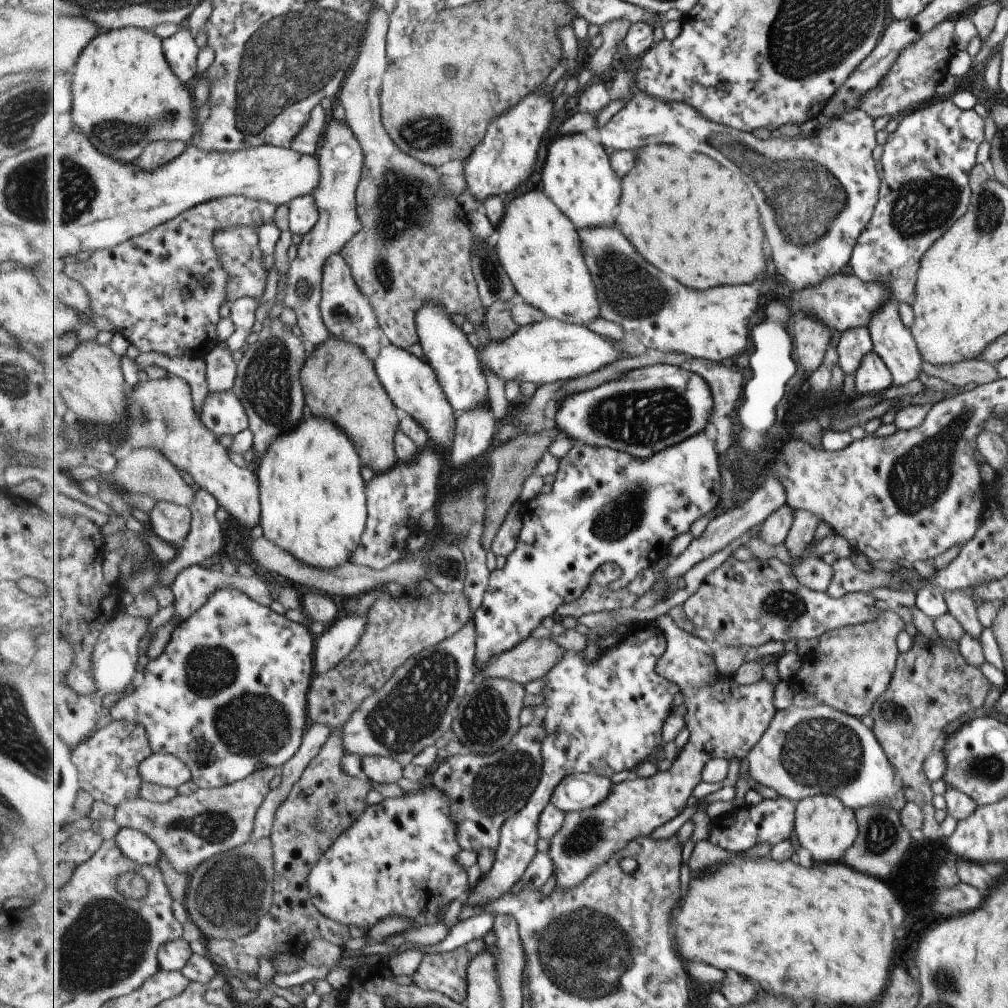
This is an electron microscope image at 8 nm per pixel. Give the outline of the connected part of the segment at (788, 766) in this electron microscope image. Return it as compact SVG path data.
M793 704L780 710L763 738L749 751L747 759L751 777L757 783L773 788L778 795L793 799L796 803L819 793L839 797L852 811L863 805L883 803L899 812L906 803L897 784L897 774L892 771L873 730L863 725L857 717L825 705L800 707Z

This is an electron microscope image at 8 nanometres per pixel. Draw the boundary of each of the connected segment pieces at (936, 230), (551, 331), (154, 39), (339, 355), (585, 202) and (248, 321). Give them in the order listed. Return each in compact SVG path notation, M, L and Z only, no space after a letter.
M951 96L943 97L933 104L927 104L923 108L919 108L907 114L901 122L898 123L896 130L887 135L881 156L881 174L879 176L878 197L875 203L875 218L871 219L871 226L867 226L867 230L863 230L863 238L859 238L859 246L854 246L853 254L851 254L849 266L851 267L852 274L857 278L862 279L866 283L878 283L883 287L890 296L899 303L911 306L914 299L914 290L916 283L916 272L918 269L919 259L922 254L958 219L963 216L964 210L967 208L971 190L967 183L967 175L969 170L973 168L976 163L976 152L978 146L983 142L983 129L984 123L982 119L973 111L973 109L962 110L953 105Z
M545 317L545 320L541 322L521 327L509 338L500 341L491 340L478 354L478 359L480 360L482 369L490 370L490 372L504 381L534 382L540 387L544 384L590 375L602 369L605 365L610 365L615 361L620 361L625 357L631 356L627 350L623 351L622 347L618 346L618 341L611 340L611 338L607 338L605 335L600 335L585 325Z
M127 27L101 32L86 46L73 71L69 81L74 98L74 121L77 129L85 133L102 153L129 163L142 156L151 141L161 137L194 144L199 128L193 96L182 79L175 74L167 60L163 40L153 31L147 28Z
M330 336L308 354L300 377L305 394L307 394L307 408L311 408L315 416L335 418L335 422L339 422L339 426L343 426L345 430L351 430L351 438L355 438L355 442L359 442L359 454L362 456L363 464L370 466L376 475L388 471L399 462L395 437L400 429L400 416L398 406L395 406L382 382L379 382L379 378L377 378L374 363L367 358L362 346Z
M557 133L551 142L542 172L544 191L578 229L615 224L621 202L621 178L612 166L611 152L588 133Z
M243 297L232 303L230 317L236 329L233 336L226 340L226 346L230 351L237 352L247 347L247 339L253 337L258 328L255 312L257 312L256 298Z

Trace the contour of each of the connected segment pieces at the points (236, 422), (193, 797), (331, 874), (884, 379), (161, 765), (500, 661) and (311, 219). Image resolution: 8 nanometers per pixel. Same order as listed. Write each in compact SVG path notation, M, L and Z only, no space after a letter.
M234 389L207 395L202 408L202 421L219 436L237 436L250 428L247 409Z
M283 766L263 767L251 774L250 777L234 782L231 785L225 785L219 788L201 789L197 792L187 795L177 795L173 800L164 803L156 803L139 797L128 798L128 802L122 802L116 806L114 820L119 827L129 827L140 830L148 837L158 842L163 855L167 855L174 867L182 873L189 873L192 876L194 870L206 860L213 858L216 854L233 850L247 841L251 840L253 824L255 824L255 814L261 808L265 797L270 792L269 784L275 778L275 774L282 774Z
M430 780L423 784L424 789L416 793L407 792L398 797L385 798L381 803L369 806L366 812L334 842L331 848L327 848L325 855L321 856L321 860L317 864L311 866L311 870L307 873L307 886L309 886L309 894L311 894L311 901L315 906L331 920L344 924L345 926L356 926L367 931L371 926L375 926L377 922L385 920L385 918L393 917L407 917L414 925L413 929L418 929L429 925L439 925L443 922L445 912L449 910L449 906L461 898L467 890L469 890L469 880L467 880L467 870L457 862L457 854L463 850L459 844L458 839L458 824L452 817L452 800L450 796L442 791L438 786L435 786Z
M873 350L860 358L854 370L853 388L856 395L880 393L892 384L892 376L882 358Z
M153 753L140 766L144 782L179 788L181 784L192 780L190 766L183 759L171 753Z
M554 637L549 639L526 638L514 649L501 653L479 675L479 680L489 677L513 679L521 684L543 678L566 655Z
M313 195L294 198L289 204L289 230L302 237L310 233L320 217L320 210Z

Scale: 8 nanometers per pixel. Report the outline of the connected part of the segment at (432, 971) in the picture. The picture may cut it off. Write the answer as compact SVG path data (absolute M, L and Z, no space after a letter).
M483 939L472 940L452 951L427 953L411 979L423 990L442 992L465 1003L468 995L468 966L487 946Z

